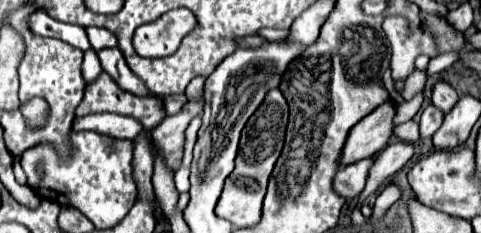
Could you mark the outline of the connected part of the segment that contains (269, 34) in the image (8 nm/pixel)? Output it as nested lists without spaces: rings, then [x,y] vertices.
[[[263,28],[260,29],[257,34],[261,35],[267,41],[280,41],[285,39],[289,35],[290,30],[279,30],[279,29],[270,29]]]

